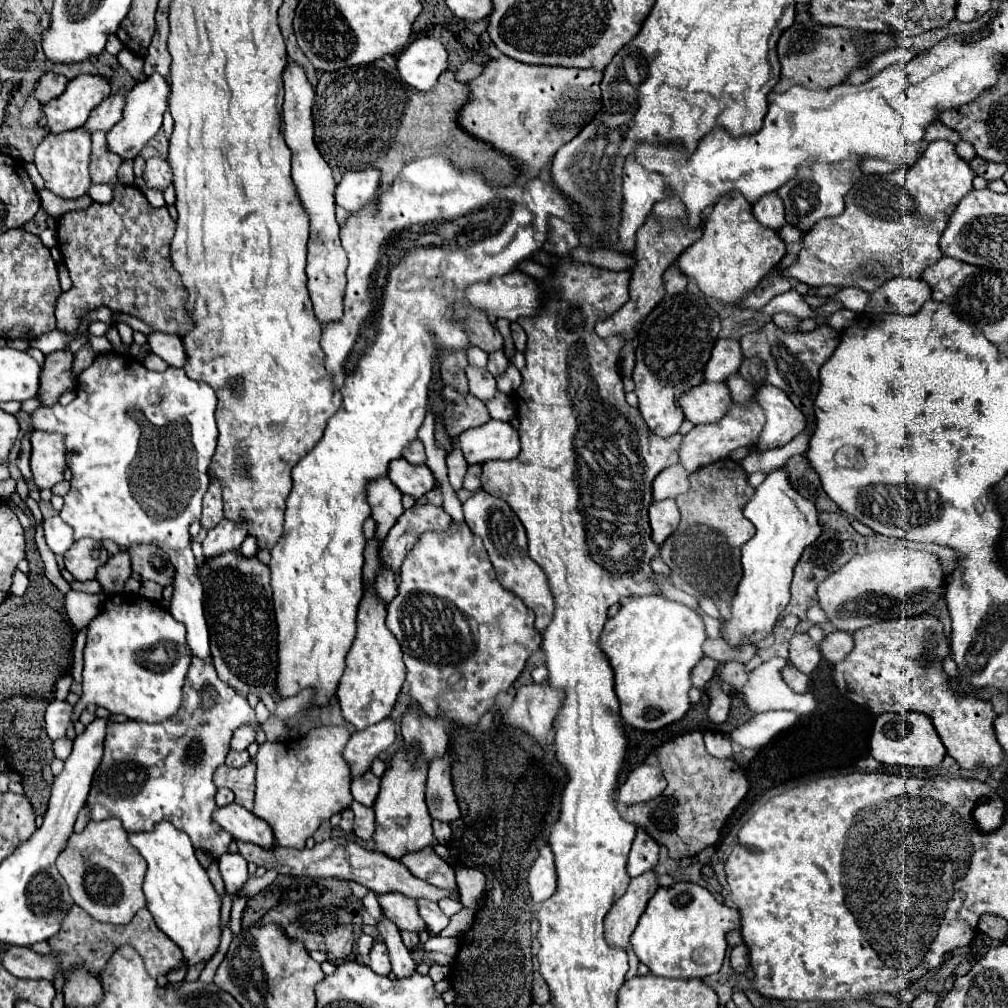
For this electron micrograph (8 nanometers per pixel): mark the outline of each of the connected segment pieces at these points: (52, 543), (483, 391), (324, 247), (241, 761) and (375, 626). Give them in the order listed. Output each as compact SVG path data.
M59 515L51 517L51 519L45 519L43 529L45 529L47 545L55 555L65 555L71 549L71 545L75 543L73 529Z
M467 367L467 379L469 379L469 391L481 399L481 401L491 401L497 395L497 381L487 369L475 369Z
M289 63L283 71L285 83L285 103L283 103L283 137L293 153L291 177L297 189L297 197L309 215L309 255L307 255L307 287L313 301L315 317L319 323L329 323L329 319L341 319L341 293L345 289L345 267L347 255L339 241L339 223L335 219L335 181L331 167L325 163L323 155L315 145L313 131L313 101L315 91L311 89L303 69Z
M229 751L225 763L231 765L231 767L241 767L241 765L245 765L247 761L251 761L251 757L249 757L247 751Z
M373 589L365 591L357 613L357 637L347 653L347 667L337 687L337 699L345 721L355 725L359 731L383 721L391 715L397 695L405 681L405 663L401 647L393 633L385 625L387 609Z

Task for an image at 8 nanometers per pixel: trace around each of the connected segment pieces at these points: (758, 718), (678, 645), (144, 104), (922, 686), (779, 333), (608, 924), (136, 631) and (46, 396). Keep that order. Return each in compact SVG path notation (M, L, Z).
M767 711L755 715L745 725L737 727L729 737L741 747L763 747L781 731L787 731L799 721L799 715L793 711Z
M663 595L633 597L615 617L607 619L601 649L615 671L615 693L621 703L623 723L643 731L657 731L683 719L691 707L691 671L703 657L705 639L701 615Z
M153 73L149 79L137 83L129 93L129 103L125 105L123 119L107 133L109 149L121 155L123 159L135 159L135 155L139 155L139 151L147 145L147 141L161 129L163 113L167 111L169 105L169 95L171 95L171 85L159 73Z
M921 615L917 619L895 619L889 623L877 623L873 627L855 631L853 639L855 647L851 655L839 665L835 665L835 683L846 698L867 707L873 715L887 712L911 713L911 711L929 715L947 749L947 755L951 755L961 769L971 769L971 771L995 769L997 765L1003 763L1005 755L993 731L993 721L997 715L993 713L991 703L983 699L957 697L953 689L949 689L949 677L941 667L941 659L949 655L949 641L943 637L943 625L937 617Z
M767 323L757 333L749 333L741 337L741 349L745 357L759 357L767 367L767 383L785 391L787 397L793 401L795 407L803 411L803 415L809 419L811 427L815 427L815 415L813 415L813 401L819 391L819 369L821 365L833 355L833 351L839 345L839 333L829 327L821 325L809 333L789 333L779 329L773 323Z
M645 871L643 875L631 879L627 893L611 907L605 917L605 939L611 945L629 945L629 937L635 931L639 917L643 915L647 901L655 895L657 889L659 881L655 871Z
M131 593L111 595L101 613L89 623L83 655L82 695L74 706L66 733L69 739L75 739L74 724L87 703L147 723L173 715L181 705L181 687L191 663L189 647L185 643L185 627L181 627L167 609L159 607L159 603Z
M69 349L55 351L45 357L45 365L41 371L41 403L45 407L55 405L67 389L75 389L77 377L73 373L73 353Z

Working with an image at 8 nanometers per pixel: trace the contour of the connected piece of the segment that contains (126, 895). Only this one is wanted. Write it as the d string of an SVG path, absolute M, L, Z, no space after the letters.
M117 819L89 821L79 835L71 833L65 849L57 857L57 869L67 881L73 901L97 921L125 925L141 907L145 907L141 889L147 871L145 859L127 843L127 831Z

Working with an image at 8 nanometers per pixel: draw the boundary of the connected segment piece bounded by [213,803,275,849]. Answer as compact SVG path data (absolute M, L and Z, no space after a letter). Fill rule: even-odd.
M231 803L227 807L217 809L213 813L213 819L237 841L253 843L263 849L275 847L275 835L271 831L271 827L263 819L259 819L257 815L247 811L245 807Z

